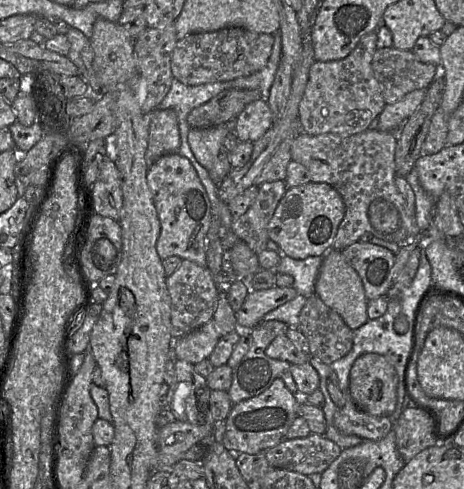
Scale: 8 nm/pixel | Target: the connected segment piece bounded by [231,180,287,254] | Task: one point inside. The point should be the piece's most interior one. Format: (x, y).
(251, 227)

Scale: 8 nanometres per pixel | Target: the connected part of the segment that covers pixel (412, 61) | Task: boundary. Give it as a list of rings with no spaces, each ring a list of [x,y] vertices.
[[[394,47],[375,51],[372,70],[386,104],[394,104],[414,90],[427,89],[439,75],[439,65],[423,63],[412,50]]]

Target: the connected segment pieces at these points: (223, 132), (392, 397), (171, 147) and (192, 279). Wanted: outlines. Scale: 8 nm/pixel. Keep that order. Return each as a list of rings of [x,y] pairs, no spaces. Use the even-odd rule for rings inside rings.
[[[225,124],[210,128],[192,129],[188,133],[188,143],[196,160],[210,170],[217,159],[224,138],[228,134]]]
[[[364,353],[351,367],[349,393],[354,403],[372,416],[390,416],[398,401],[398,374],[383,355]]]
[[[154,109],[148,115],[149,136],[145,159],[148,167],[167,154],[176,154],[180,147],[177,114],[173,109]]]
[[[182,260],[176,271],[167,277],[167,287],[171,299],[171,335],[175,340],[213,320],[219,289],[208,268]]]

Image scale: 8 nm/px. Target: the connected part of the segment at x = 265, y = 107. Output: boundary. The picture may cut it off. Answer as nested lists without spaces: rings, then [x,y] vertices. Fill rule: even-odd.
[[[263,99],[248,104],[235,120],[239,142],[256,142],[273,125],[270,107]]]

